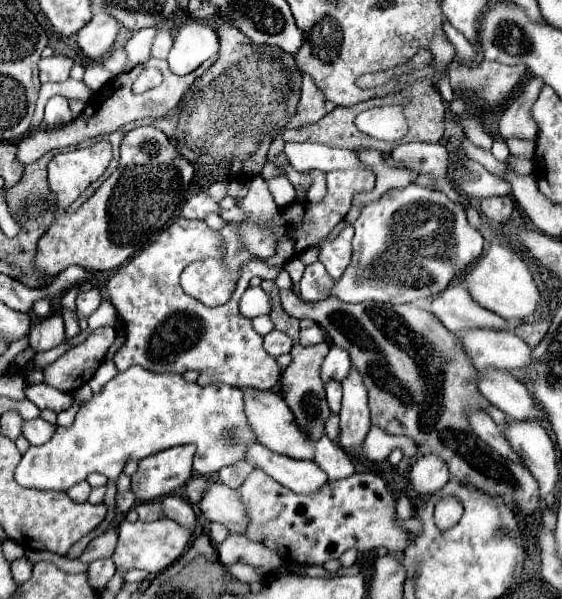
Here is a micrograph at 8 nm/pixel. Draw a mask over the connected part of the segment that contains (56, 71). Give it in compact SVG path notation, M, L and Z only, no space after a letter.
M51 56L39 60L39 80L41 82L63 82L69 78L73 60L67 56Z

